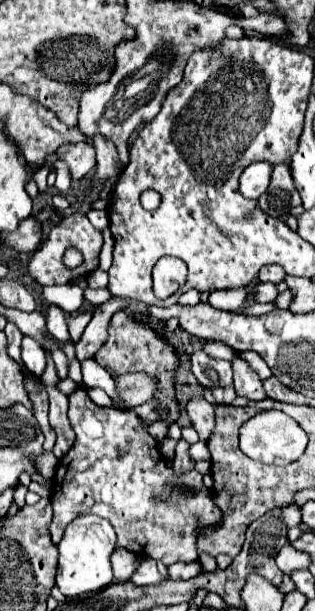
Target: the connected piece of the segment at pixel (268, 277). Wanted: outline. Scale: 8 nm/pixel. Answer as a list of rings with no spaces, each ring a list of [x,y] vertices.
[[[277,264],[263,266],[263,270],[259,270],[259,280],[261,280],[261,282],[279,284],[279,282],[285,280],[285,276],[287,276],[287,272],[283,270],[283,266],[277,266]]]

